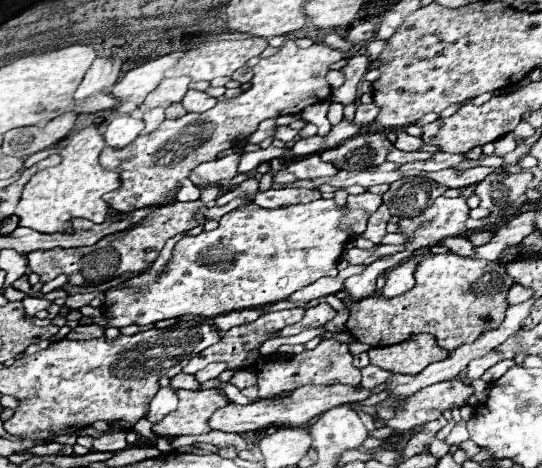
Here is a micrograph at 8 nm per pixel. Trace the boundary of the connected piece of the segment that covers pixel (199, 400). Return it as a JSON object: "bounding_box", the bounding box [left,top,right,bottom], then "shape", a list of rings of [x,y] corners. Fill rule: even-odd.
{"bounding_box":[152,390,228,436],"shape":[[[178,390],[180,404],[174,412],[166,414],[152,426],[158,436],[182,436],[182,434],[206,434],[210,432],[210,416],[228,404],[228,398],[220,390]]]}

